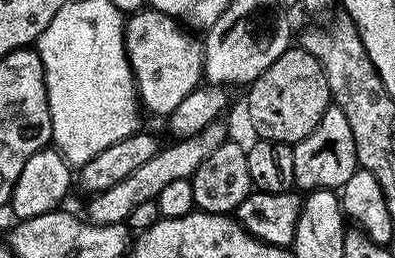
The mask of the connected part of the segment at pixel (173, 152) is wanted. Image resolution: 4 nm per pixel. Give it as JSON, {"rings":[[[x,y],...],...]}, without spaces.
{"rings":[[[216,121],[207,125],[207,129],[203,129],[198,135],[193,135],[190,139],[177,139],[170,147],[162,146],[157,155],[151,157],[151,161],[146,161],[139,169],[135,169],[135,173],[131,173],[131,177],[119,181],[119,185],[107,189],[103,193],[92,196],[88,200],[87,218],[89,222],[99,225],[125,223],[130,213],[138,205],[143,205],[143,201],[156,199],[157,195],[163,193],[164,187],[171,181],[192,179],[195,169],[199,169],[199,165],[203,165],[203,161],[207,161],[209,154],[215,153],[215,149],[219,149],[219,145],[226,143],[227,135],[225,135],[223,124],[224,122]]]}

